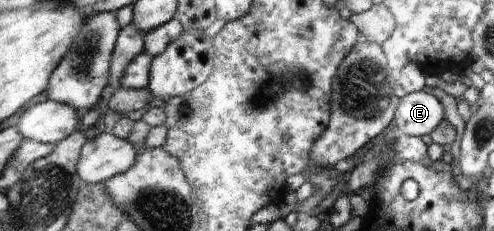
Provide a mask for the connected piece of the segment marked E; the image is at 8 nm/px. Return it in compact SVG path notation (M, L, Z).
M411 92L399 98L395 112L395 124L400 134L421 137L431 132L446 120L441 102L431 92Z

